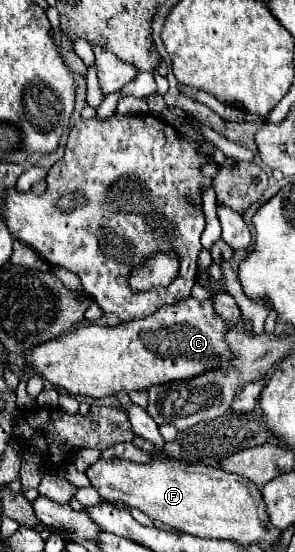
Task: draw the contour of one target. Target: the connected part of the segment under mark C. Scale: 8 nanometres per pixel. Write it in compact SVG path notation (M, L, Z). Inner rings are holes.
M193 297L161 307L147 319L135 319L129 323L119 323L117 327L101 327L101 325L87 325L69 331L61 339L51 339L27 351L27 363L35 367L35 373L41 375L53 387L65 389L71 395L87 395L87 397L107 397L117 395L121 391L147 391L153 385L165 385L171 381L185 381L193 379L207 371L229 371L233 365L233 351L225 343L225 335L229 333L229 325L215 313L213 299L197 301Z

